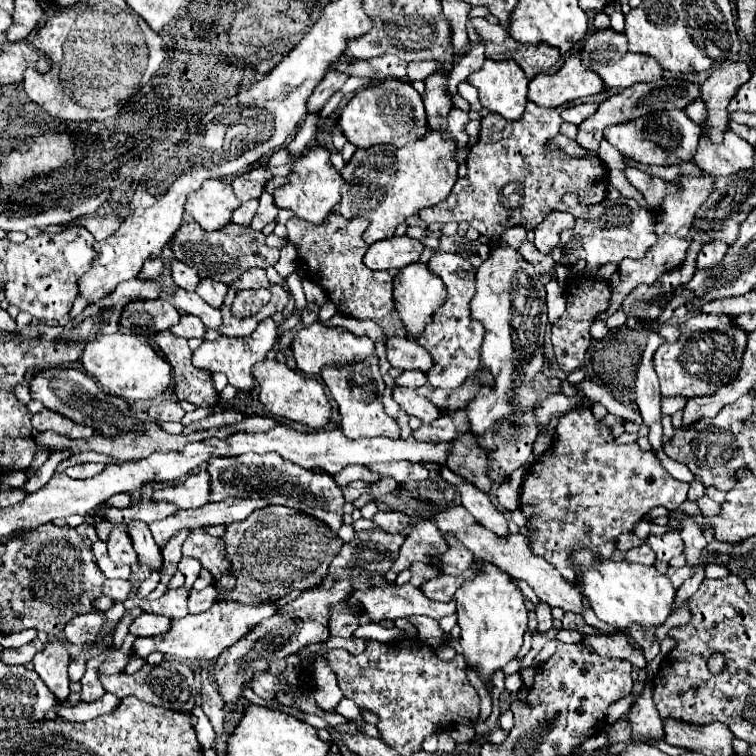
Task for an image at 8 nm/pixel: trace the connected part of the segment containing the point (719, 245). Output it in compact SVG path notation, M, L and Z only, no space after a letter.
M712 241L706 245L706 249L702 249L698 253L698 261L696 261L696 269L710 269L716 263L722 261L722 257L726 255L728 245L724 241Z

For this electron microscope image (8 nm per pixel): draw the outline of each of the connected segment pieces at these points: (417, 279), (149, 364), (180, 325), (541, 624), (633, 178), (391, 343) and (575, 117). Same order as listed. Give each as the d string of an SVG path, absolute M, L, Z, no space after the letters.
M426 263L406 265L394 277L394 303L410 335L418 335L430 315L446 301L446 289Z
M124 333L102 335L100 339L86 343L80 363L86 373L104 387L106 393L122 397L130 403L138 399L154 399L158 393L166 391L172 381L172 367L168 361L162 359L146 341Z
M184 313L184 315L180 317L180 321L178 321L174 327L170 327L170 331L174 331L178 337L186 337L186 339L198 337L198 339L202 339L206 327L204 327L204 323L202 323L198 317Z
M542 601L536 605L536 615L538 615L538 631L540 633L544 633L544 631L548 631L550 627L552 627L552 621L554 621L554 617L552 617L552 607L550 605L544 605Z
M626 167L622 171L626 175L626 179L638 189L642 191L642 195L646 197L648 205L652 209L658 209L662 205L662 197L664 197L664 181L660 177L652 177L652 175L646 175L634 167Z
M390 337L386 343L386 349L388 349L388 361L396 369L402 369L402 371L418 369L426 373L426 369L434 365L434 361L430 359L430 353L424 347L420 347L416 339Z
M582 103L582 105L574 105L574 107L564 109L560 115L562 115L564 121L574 123L574 125L580 125L586 117L590 117L590 113L594 109L598 109L598 103Z

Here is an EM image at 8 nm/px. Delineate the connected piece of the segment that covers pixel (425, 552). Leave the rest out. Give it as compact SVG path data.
M422 519L406 535L406 541L400 547L400 557L394 561L392 569L396 573L400 573L400 571L408 569L414 561L432 563L434 557L442 557L446 553L446 549L448 549L446 539L438 531L438 527L432 521Z

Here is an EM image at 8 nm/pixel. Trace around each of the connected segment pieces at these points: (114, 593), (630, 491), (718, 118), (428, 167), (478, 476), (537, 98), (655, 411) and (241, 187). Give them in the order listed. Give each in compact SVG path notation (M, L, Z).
M108 579L104 583L104 595L120 603L130 597L130 591L132 591L132 583L128 579Z
M576 409L562 417L556 427L558 441L550 449L566 449L566 461L536 461L522 483L520 509L528 517L532 525L538 527L538 533L528 533L530 547L538 557L544 557L552 563L566 581L574 583L574 565L570 565L570 549L574 545L582 545L582 549L594 549L598 553L598 561L602 557L612 557L614 541L620 533L628 533L636 527L640 519L648 515L650 509L662 505L666 509L676 509L686 501L688 483L676 481L660 463L660 459L652 451L642 451L638 443L616 445L610 427L598 423L592 415L592 409Z
M736 61L730 67L714 71L702 85L702 101L708 107L708 121L704 123L708 135L714 143L722 141L722 135L728 131L728 111L726 105L734 93L752 77L746 61Z
M438 63L436 73L426 77L424 81L426 89L422 99L430 125L430 133L424 139L412 141L410 145L404 145L400 149L394 145L358 149L350 163L346 163L346 167L342 169L342 177L346 183L342 187L342 201L338 211L344 217L368 217L372 221L362 235L368 245L392 237L394 229L410 215L444 201L458 179L458 143L454 137L446 135L448 113L454 109L452 95L448 93L448 75L452 67L454 63Z
M466 433L454 439L454 449L446 461L446 467L452 469L456 475L462 475L476 489L484 493L492 491L492 481L490 481L490 475L486 473L486 469L490 469L488 453L476 445L472 433Z
M572 53L558 69L558 73L538 73L538 77L530 79L528 99L540 107L556 109L580 97L596 95L602 89L602 79L580 63L578 53Z
M658 333L648 335L648 345L642 353L642 363L640 363L638 379L636 379L636 403L640 407L644 425L648 425L648 429L650 429L648 441L650 441L654 453L658 449L662 449L662 423L660 423L662 393L658 389L658 375L654 371L652 355L662 343L664 341L662 341L662 337L658 337Z
M262 167L252 169L252 171L236 177L234 183L232 183L232 187L234 187L234 193L236 193L236 197L240 199L240 203L258 199L258 197L262 195L264 183L266 183L270 177L272 177L272 175L270 175L266 169L262 169Z

